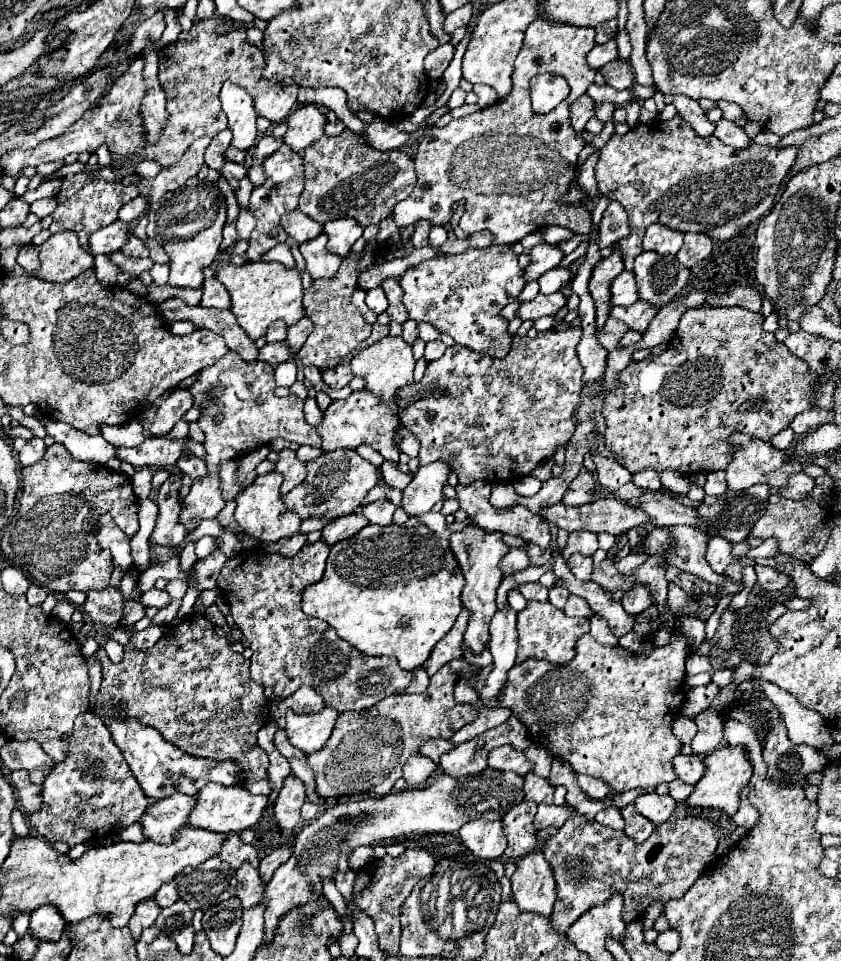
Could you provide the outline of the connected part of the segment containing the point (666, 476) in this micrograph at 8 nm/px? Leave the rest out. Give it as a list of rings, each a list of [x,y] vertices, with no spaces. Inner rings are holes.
[[[663,471],[659,475],[661,475],[661,483],[665,487],[669,487],[671,491],[681,493],[681,495],[687,495],[689,493],[689,479],[681,471]]]

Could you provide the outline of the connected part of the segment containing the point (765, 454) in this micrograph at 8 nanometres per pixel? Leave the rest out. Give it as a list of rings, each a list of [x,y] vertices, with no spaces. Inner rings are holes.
[[[735,433],[729,443],[735,449],[733,461],[727,465],[727,485],[729,485],[731,491],[749,489],[755,483],[765,483],[765,485],[773,485],[773,487],[785,487],[787,485],[787,477],[791,473],[803,469],[801,461],[797,457],[793,457],[789,451],[779,451],[771,443],[765,443],[765,441],[757,441],[757,439],[751,441],[749,435]],[[787,461],[789,461],[789,471],[783,471]]]

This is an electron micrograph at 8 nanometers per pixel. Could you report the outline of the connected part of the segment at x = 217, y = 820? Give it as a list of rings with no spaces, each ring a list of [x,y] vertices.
[[[213,783],[213,785],[205,785],[199,789],[195,797],[193,813],[187,817],[187,825],[217,831],[217,833],[239,833],[243,829],[253,827],[261,819],[265,807],[267,807],[265,795],[251,795],[241,785],[225,787],[225,785]]]

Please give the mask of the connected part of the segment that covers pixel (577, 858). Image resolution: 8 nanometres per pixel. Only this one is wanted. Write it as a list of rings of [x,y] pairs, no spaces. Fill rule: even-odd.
[[[573,813],[559,833],[549,837],[541,847],[557,881],[557,901],[551,915],[553,929],[565,935],[581,913],[603,905],[613,893],[623,895],[625,923],[637,921],[653,901],[667,903],[681,899],[715,859],[721,837],[723,831],[717,823],[701,817],[683,817],[655,827],[647,841],[635,843],[623,831],[597,825],[597,821]]]

